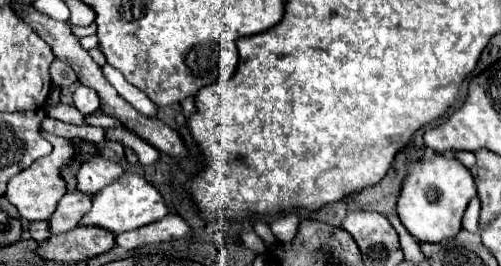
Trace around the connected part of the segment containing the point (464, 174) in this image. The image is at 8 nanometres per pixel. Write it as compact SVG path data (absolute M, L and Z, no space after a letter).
M435 153L431 159L419 159L407 165L407 175L401 183L397 201L397 213L405 229L417 241L439 243L459 233L461 217L475 193L477 189L469 169L455 157L447 159L445 155Z

